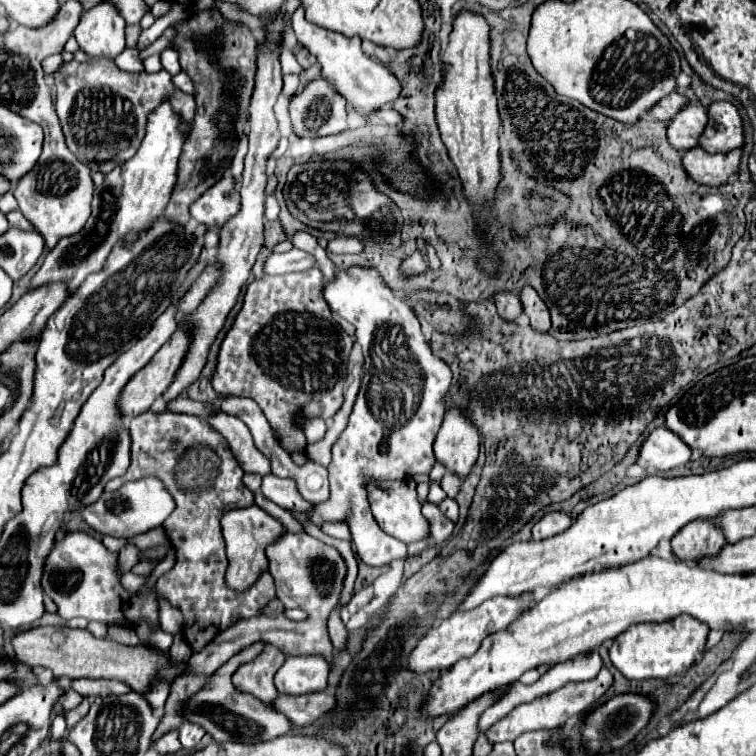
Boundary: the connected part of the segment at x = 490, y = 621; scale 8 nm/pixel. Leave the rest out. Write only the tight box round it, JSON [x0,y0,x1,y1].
[407,594,531,672]

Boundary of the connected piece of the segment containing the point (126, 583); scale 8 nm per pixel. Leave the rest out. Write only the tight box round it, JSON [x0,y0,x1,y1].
[121,571,148,593]

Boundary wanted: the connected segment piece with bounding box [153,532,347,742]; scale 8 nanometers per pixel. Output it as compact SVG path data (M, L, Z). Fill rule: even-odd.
M285 532L279 542L267 546L267 558L269 558L269 572L275 578L277 598L283 602L285 608L305 610L308 614L307 619L299 622L292 621L282 612L275 617L261 614L257 617L239 620L229 630L221 632L215 638L215 642L209 642L205 650L201 650L199 654L193 654L187 660L187 670L183 674L179 674L171 686L171 694L169 694L167 704L165 704L165 716L157 728L153 742L159 736L163 736L169 728L177 728L181 724L183 702L187 698L191 698L197 690L203 688L203 684L207 682L211 672L215 672L233 654L237 654L239 650L243 650L249 644L263 641L279 648L285 656L323 654L327 658L327 662L333 666L333 662L331 662L333 646L331 646L331 640L327 636L327 616L335 608L335 604L339 602L339 594L341 594L345 572L347 572L341 554L335 548L315 540L313 536L309 536L305 532L303 534Z

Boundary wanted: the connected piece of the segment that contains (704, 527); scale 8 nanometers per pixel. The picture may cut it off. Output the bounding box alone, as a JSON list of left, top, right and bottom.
[673,518,725,562]

